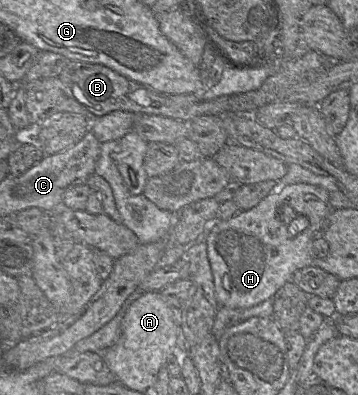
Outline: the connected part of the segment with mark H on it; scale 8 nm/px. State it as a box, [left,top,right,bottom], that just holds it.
[203,183,332,309]

